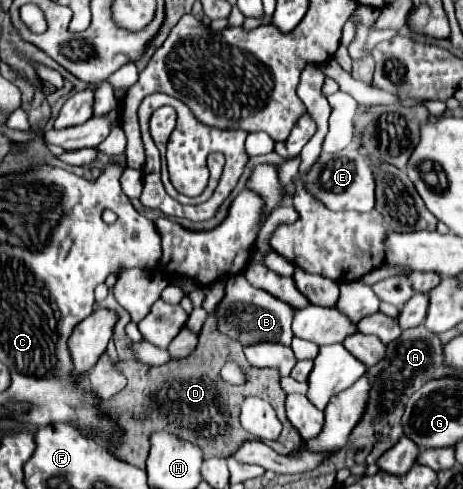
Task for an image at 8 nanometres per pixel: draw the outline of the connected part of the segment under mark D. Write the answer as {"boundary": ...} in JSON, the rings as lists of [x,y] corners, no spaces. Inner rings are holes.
{"boundary":[[[214,315],[206,319],[198,337],[198,347],[194,349],[194,353],[190,353],[190,357],[178,361],[172,359],[160,367],[148,367],[138,361],[118,361],[116,369],[126,375],[128,385],[112,399],[100,399],[98,411],[110,413],[110,417],[114,417],[114,421],[118,421],[122,429],[126,429],[126,441],[122,441],[122,453],[118,453],[118,459],[140,469],[144,469],[144,461],[148,457],[150,435],[152,431],[160,429],[198,445],[204,459],[230,457],[230,453],[234,453],[244,441],[250,439],[250,435],[242,429],[238,421],[240,403],[250,395],[268,401],[274,407],[278,419],[282,421],[280,437],[268,443],[276,453],[286,455],[298,447],[298,441],[302,441],[302,437],[298,437],[298,431],[290,425],[284,413],[286,393],[280,389],[278,383],[280,373],[276,369],[256,369],[246,365],[242,345],[218,333]],[[226,361],[234,361],[240,365],[246,375],[246,381],[242,385],[230,385],[220,377],[220,367]]]}

